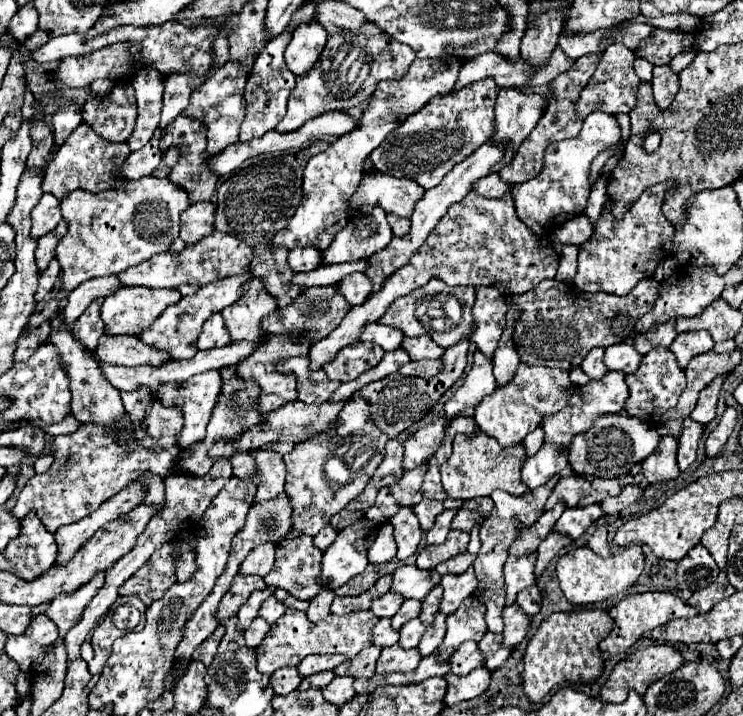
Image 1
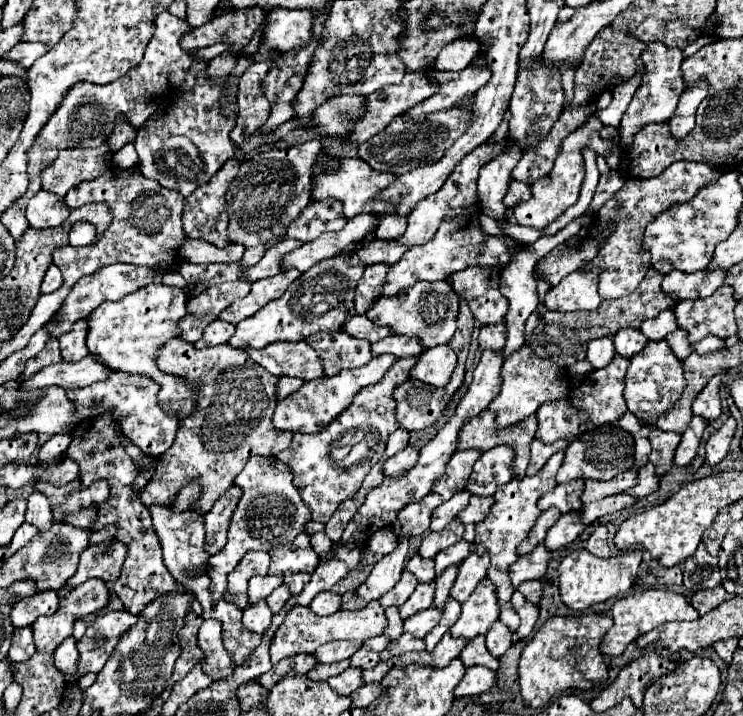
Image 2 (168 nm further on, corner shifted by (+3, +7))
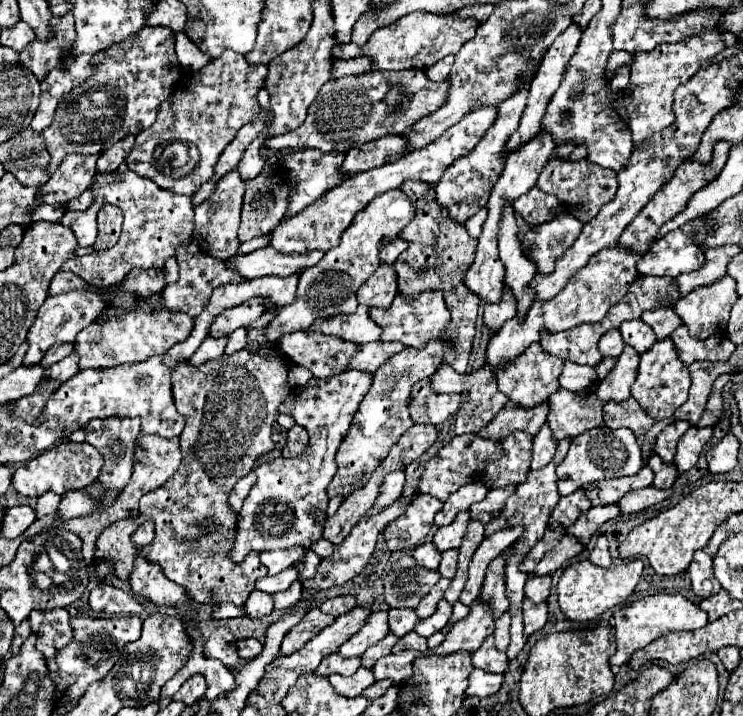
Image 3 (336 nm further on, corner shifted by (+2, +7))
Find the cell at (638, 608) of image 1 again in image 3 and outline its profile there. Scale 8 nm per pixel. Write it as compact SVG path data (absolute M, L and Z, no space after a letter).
M655 594L641 598L629 606L623 606L613 612L615 618L615 640L617 640L617 652L611 656L611 666L621 666L629 662L631 654L645 648L653 640L679 630L697 630L707 624L707 614L695 606L691 600L683 598L681 594Z

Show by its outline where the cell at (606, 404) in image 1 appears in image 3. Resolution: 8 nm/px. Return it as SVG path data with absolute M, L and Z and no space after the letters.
M625 346L623 354L617 360L617 366L597 386L597 396L601 398L601 402L609 400L623 402L629 398L631 384L637 376L637 364L639 364L639 352L635 348Z

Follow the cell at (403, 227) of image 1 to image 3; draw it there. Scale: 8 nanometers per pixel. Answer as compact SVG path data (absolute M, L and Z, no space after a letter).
M397 238L397 240L393 240L391 244L383 246L381 252L379 252L381 264L395 264L397 256L399 256L405 248L407 248L407 244L405 244L405 240L401 240L401 238Z

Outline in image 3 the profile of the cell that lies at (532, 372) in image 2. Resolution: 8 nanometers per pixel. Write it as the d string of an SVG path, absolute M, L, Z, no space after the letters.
M531 344L521 356L517 356L513 362L509 362L507 366L497 370L497 384L499 390L513 402L525 406L525 408L533 408L541 402L545 402L557 388L559 388L559 374L563 370L563 360L557 356L547 354L541 344Z

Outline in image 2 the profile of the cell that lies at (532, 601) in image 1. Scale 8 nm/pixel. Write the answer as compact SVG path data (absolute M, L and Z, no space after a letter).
M538 580L524 582L524 584L520 584L518 590L520 590L520 592L524 594L524 598L528 598L532 604L538 604L538 600L540 600L540 596L542 596L542 584L540 584Z

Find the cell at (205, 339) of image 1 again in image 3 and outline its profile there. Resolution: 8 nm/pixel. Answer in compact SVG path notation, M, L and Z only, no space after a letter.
M207 336L203 340L203 344L197 348L197 352L191 356L189 362L193 366L201 366L201 364L205 364L205 360L215 360L217 356L223 356L225 344L227 344L227 336L221 336L221 338Z

